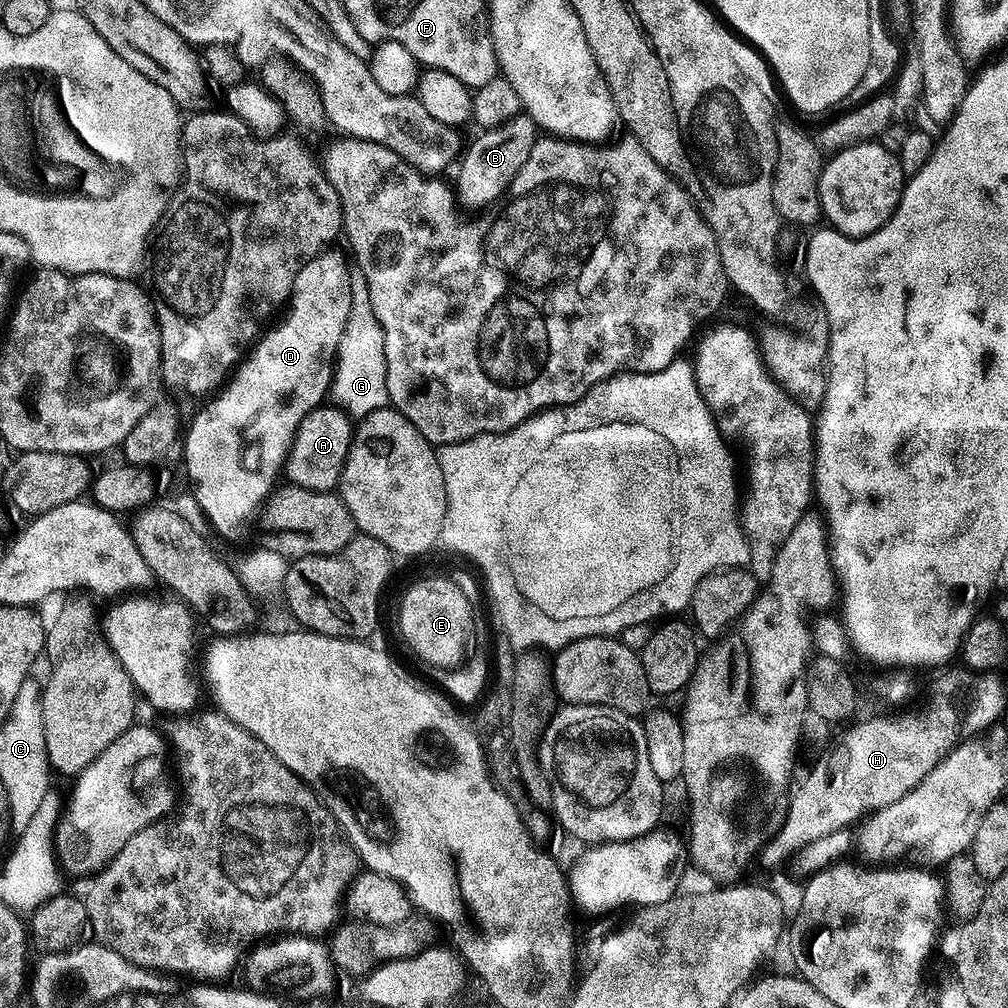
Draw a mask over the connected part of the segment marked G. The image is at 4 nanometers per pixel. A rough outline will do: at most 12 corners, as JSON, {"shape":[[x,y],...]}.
{"shape":[[359,270],[330,400],[353,418],[389,407],[384,335]]}

